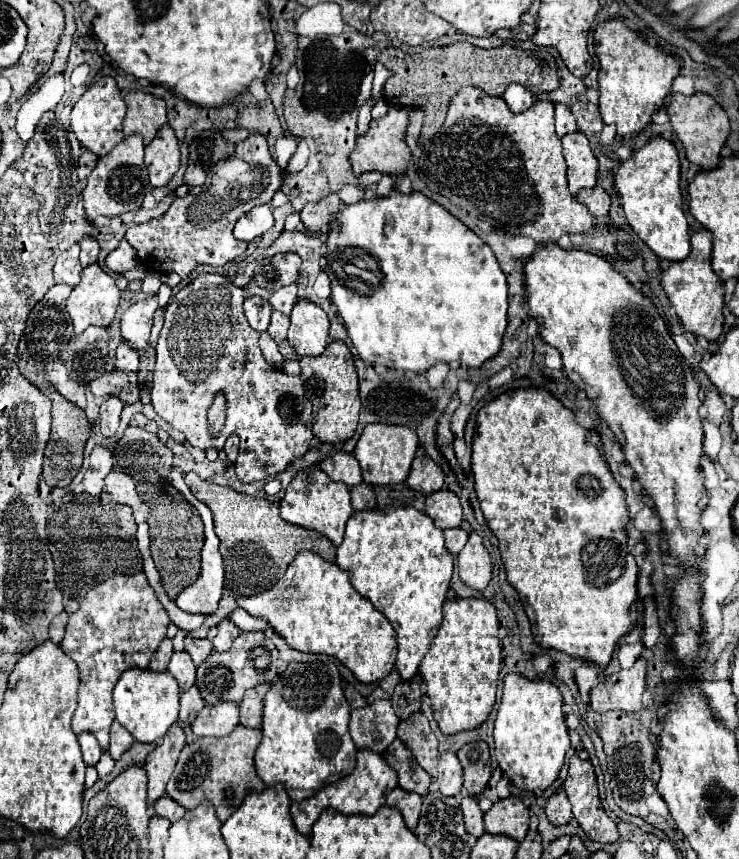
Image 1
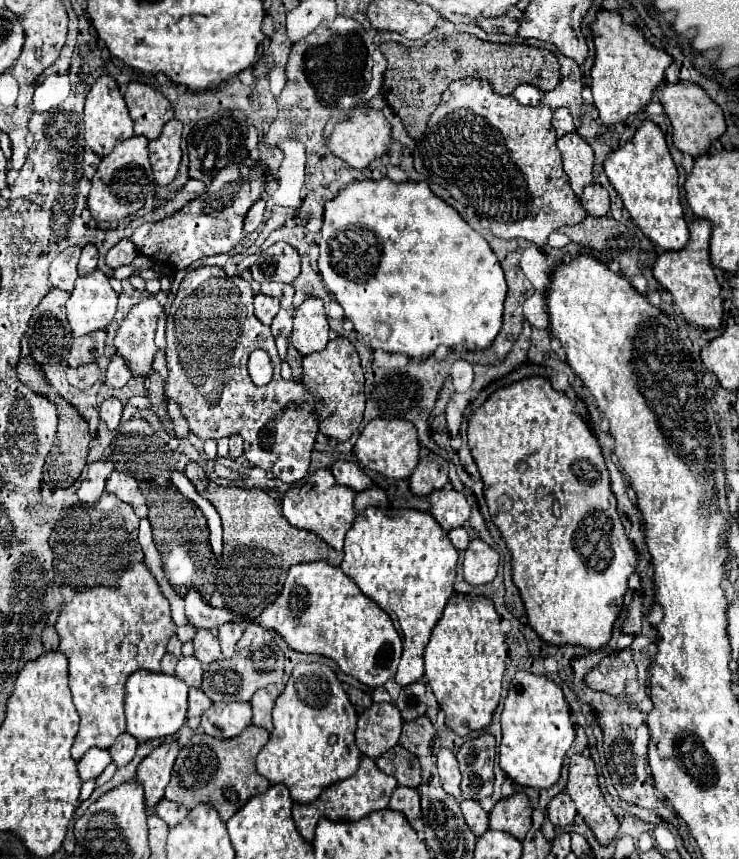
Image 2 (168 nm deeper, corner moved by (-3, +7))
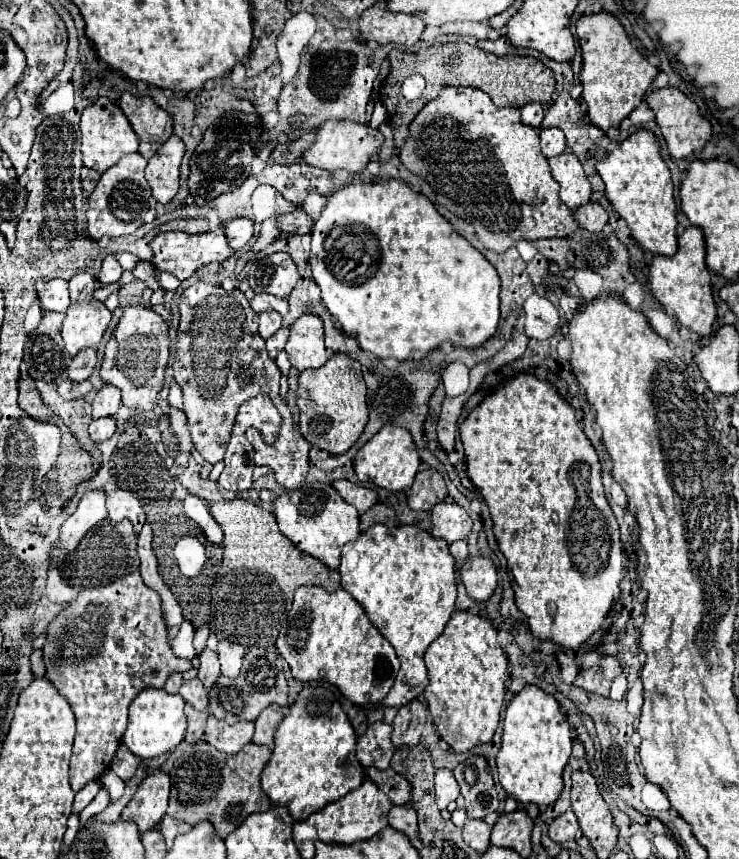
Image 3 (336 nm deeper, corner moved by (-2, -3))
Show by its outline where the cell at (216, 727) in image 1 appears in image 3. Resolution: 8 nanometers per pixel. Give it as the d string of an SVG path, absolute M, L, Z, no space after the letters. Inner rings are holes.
M209 715L205 723L205 741L223 753L237 753L243 745L253 739L253 723L241 721L235 725L227 725L217 717Z

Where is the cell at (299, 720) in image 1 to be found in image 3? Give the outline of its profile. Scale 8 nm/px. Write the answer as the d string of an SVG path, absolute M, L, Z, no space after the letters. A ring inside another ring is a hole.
M323 685L305 687L295 699L295 703L289 707L289 713L277 725L273 755L261 773L261 787L275 805L285 805L295 821L307 819L307 815L323 809L327 803L339 801L343 795L363 783L363 767L355 757L355 743L355 729L351 727L337 697Z

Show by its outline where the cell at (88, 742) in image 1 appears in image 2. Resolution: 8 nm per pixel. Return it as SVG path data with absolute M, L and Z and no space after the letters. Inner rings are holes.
M90 749L90 753L86 753L86 757L82 757L82 761L78 763L78 775L82 781L88 779L96 779L108 765L110 765L110 753L104 749Z

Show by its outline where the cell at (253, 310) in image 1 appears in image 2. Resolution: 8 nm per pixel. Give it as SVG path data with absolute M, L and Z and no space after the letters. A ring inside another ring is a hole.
M258 293L254 297L254 307L256 307L256 317L264 323L264 325L270 325L272 319L276 317L278 309L280 309L280 301L276 297L268 297L268 295L262 295Z

